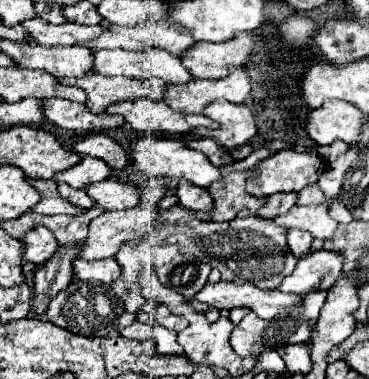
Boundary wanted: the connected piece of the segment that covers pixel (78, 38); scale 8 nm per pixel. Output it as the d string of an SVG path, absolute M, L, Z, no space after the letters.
M40 17L28 19L20 23L24 29L28 29L28 41L44 45L44 47L56 47L56 45L78 45L90 39L96 39L106 27L104 25L74 25L74 23L64 23L64 25L50 25Z

